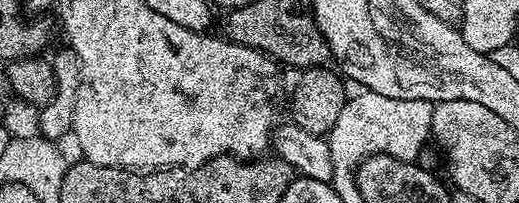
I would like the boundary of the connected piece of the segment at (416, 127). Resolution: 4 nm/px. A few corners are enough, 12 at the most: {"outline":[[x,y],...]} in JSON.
{"outline":[[367,92],[328,134],[335,155],[417,162],[427,102]]}

